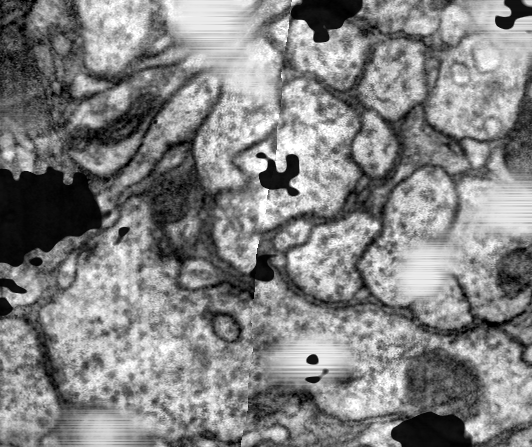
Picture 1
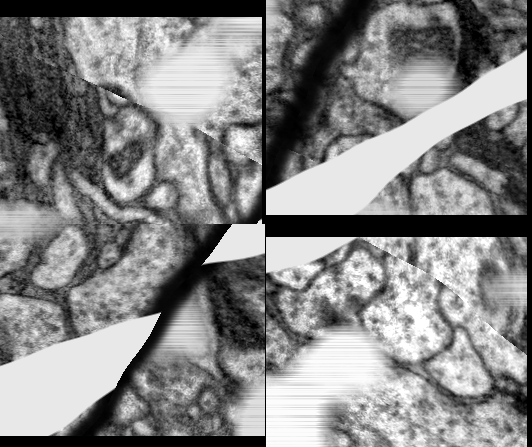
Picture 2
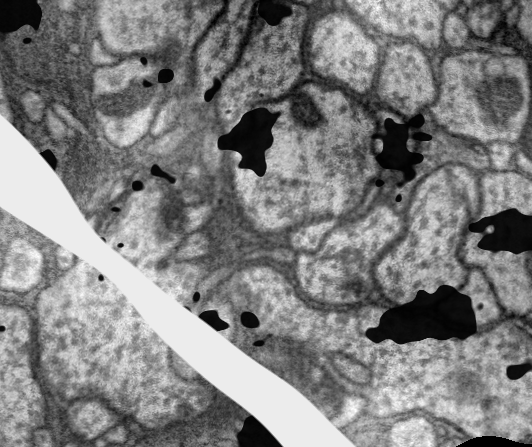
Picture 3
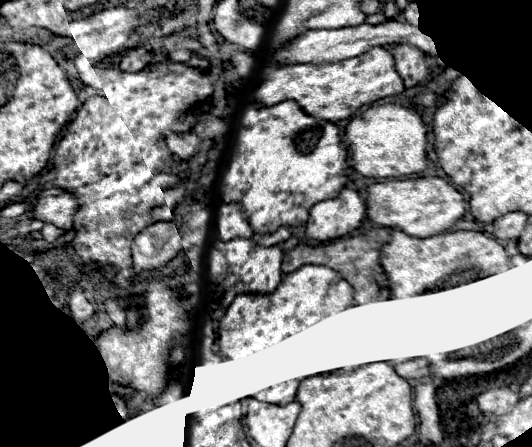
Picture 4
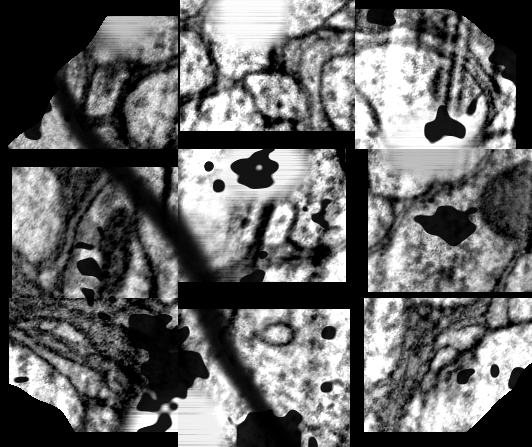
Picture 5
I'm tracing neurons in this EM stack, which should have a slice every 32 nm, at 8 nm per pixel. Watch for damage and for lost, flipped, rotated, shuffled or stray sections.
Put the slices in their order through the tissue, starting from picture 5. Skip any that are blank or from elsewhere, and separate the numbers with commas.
5, 1, 3, 4, 2

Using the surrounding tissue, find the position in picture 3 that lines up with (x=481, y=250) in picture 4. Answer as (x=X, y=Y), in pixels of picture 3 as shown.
(x=465, y=66)

